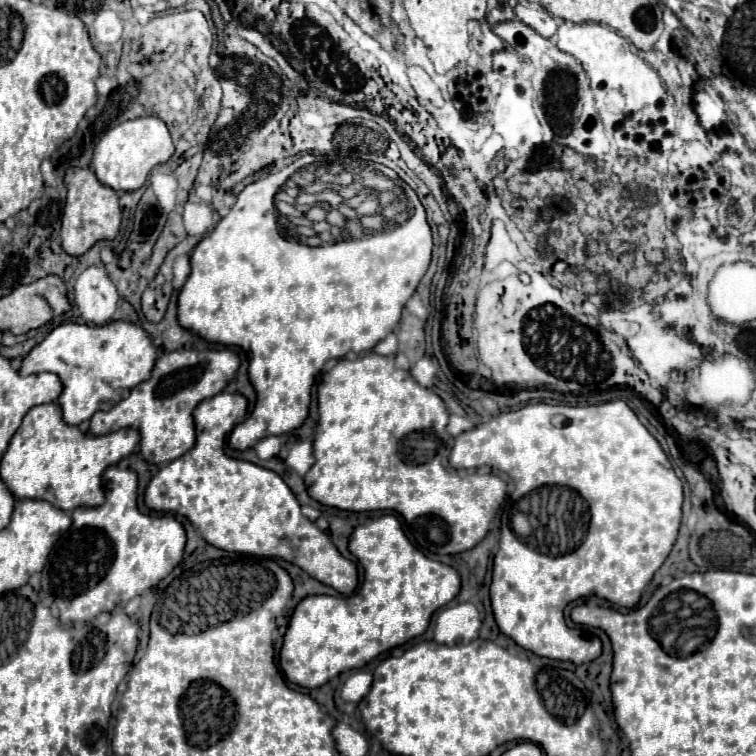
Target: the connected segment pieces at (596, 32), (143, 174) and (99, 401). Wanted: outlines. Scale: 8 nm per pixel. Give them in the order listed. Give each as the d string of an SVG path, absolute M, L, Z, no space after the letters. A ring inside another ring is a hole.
M564 21L558 27L558 33L562 33L562 41L558 41L558 47L564 53L574 55L590 77L590 89L594 91L596 109L600 113L604 129L616 139L620 149L642 157L642 125L648 125L650 117L654 117L654 107L644 105L654 105L658 97L668 97L668 91L656 69L650 67L642 57L638 57L626 41L610 43L610 39L624 37L614 33L608 25Z
M140 117L132 121L124 121L104 133L94 147L92 169L100 183L108 185L114 191L136 191L140 189L152 167L158 163L166 163L174 153L174 143L166 123L158 117Z
M112 321L102 327L64 323L24 357L20 373L32 375L38 371L52 371L60 375L64 391L58 397L58 403L64 411L64 421L68 425L80 425L90 421L96 411L112 409L138 383L146 381L156 357L158 347L154 347L152 337L136 323Z

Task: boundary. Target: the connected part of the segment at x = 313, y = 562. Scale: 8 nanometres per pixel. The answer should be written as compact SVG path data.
M218 393L206 401L202 401L194 409L194 423L196 423L196 445L182 457L174 459L166 467L162 467L146 487L144 503L146 507L162 513L176 513L186 519L200 531L200 535L214 547L234 553L250 553L258 557L280 557L310 573L324 585L330 585L342 595L350 595L358 585L358 569L356 565L342 557L332 543L326 531L320 531L308 517L302 515L300 503L290 487L282 481L282 477L270 469L258 467L250 461L238 461L224 453L226 435L234 429L234 425L246 415L248 401L240 393Z

